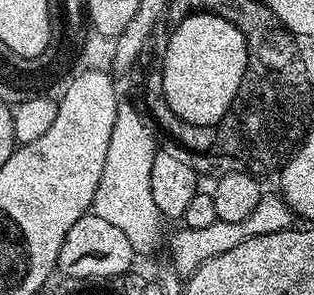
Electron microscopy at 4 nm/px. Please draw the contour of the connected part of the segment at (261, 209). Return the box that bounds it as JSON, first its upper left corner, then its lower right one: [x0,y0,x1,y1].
[170,192,296,275]

